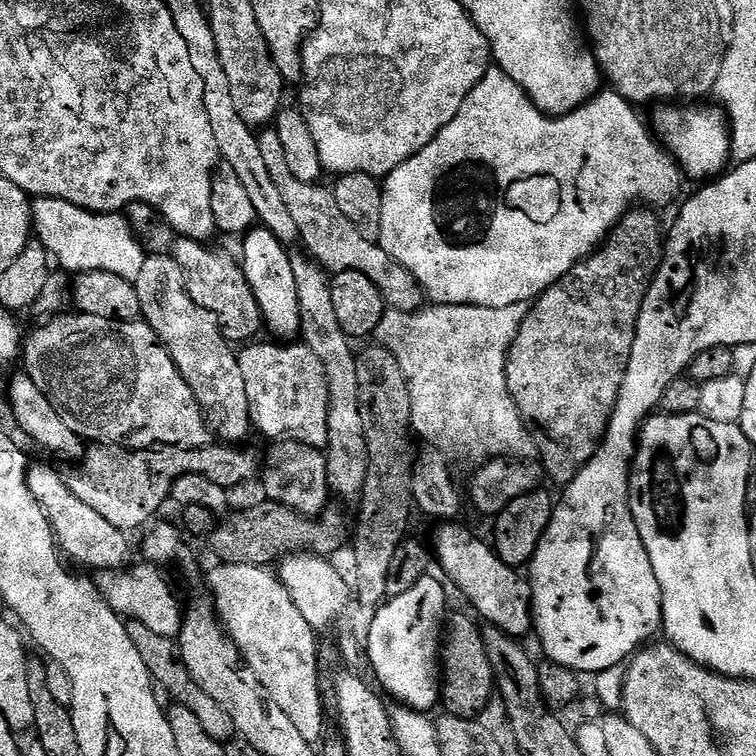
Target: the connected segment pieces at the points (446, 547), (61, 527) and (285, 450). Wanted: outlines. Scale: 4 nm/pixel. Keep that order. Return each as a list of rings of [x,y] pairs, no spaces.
[[[444,522],[439,525],[440,528],[436,532],[436,556],[434,552],[434,560],[440,563],[442,571],[448,575],[447,583],[457,588],[462,595],[468,599],[468,604],[473,608],[471,611],[485,625],[502,630],[508,636],[513,638],[521,638],[527,632],[531,633],[534,628],[532,618],[532,585],[527,579],[520,580],[520,576],[513,565],[502,562],[502,558],[496,553],[495,547],[491,543],[488,544],[484,540],[479,540],[474,533],[468,528],[463,528],[460,522]]]
[[[33,463],[28,469],[26,477],[30,494],[41,510],[44,511],[50,526],[52,535],[56,537],[57,545],[69,561],[77,560],[84,568],[92,568],[96,572],[105,572],[115,568],[127,568],[133,563],[132,544],[129,537],[118,526],[110,526],[98,510],[86,506],[82,498],[78,498],[68,489],[67,481],[54,469],[46,464]]]
[[[293,440],[276,442],[269,448],[272,449],[268,452],[268,464],[266,460],[266,467],[262,472],[262,480],[264,476],[264,492],[268,495],[265,497],[267,497],[271,503],[286,506],[291,512],[297,512],[300,516],[309,518],[319,517],[320,513],[329,507],[328,500],[330,501],[324,452],[319,448],[311,448],[305,444],[295,444]]]

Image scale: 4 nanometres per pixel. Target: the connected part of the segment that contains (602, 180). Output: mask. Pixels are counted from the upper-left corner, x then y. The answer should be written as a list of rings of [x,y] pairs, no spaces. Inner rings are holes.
[[[489,67],[478,86],[470,90],[466,102],[462,102],[462,110],[458,110],[453,120],[442,126],[440,133],[426,147],[418,150],[414,158],[402,162],[398,170],[383,177],[382,226],[378,241],[380,247],[416,279],[432,304],[469,304],[483,308],[501,308],[535,301],[536,297],[541,296],[551,284],[558,282],[576,263],[601,247],[607,241],[608,233],[633,206],[668,204],[679,194],[680,180],[682,181],[680,165],[661,147],[649,125],[645,121],[644,125],[636,112],[639,111],[617,92],[604,90],[570,114],[546,116],[534,107],[527,94],[501,68]]]

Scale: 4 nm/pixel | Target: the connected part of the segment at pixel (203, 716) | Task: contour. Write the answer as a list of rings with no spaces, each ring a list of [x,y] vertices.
[[[137,620],[127,621],[128,633],[130,634],[130,642],[134,642],[138,654],[142,654],[142,662],[146,662],[146,670],[150,670],[153,681],[161,689],[165,688],[169,692],[170,700],[175,704],[180,704],[193,711],[196,715],[201,727],[204,727],[205,733],[220,743],[227,743],[235,737],[236,727],[230,719],[230,714],[223,710],[214,698],[210,697],[202,690],[202,686],[198,686],[198,682],[194,682],[194,678],[190,678],[190,670],[186,670],[186,666],[180,657],[180,649],[177,641],[171,636],[163,636],[162,634],[154,634],[154,630],[149,630],[147,626],[142,626],[142,622]]]

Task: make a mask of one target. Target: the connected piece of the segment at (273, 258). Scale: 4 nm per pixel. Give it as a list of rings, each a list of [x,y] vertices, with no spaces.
[[[263,226],[253,227],[252,231],[247,233],[243,237],[242,243],[244,243],[244,260],[242,256],[242,267],[244,269],[244,277],[246,282],[250,282],[250,290],[254,290],[254,298],[258,302],[260,307],[260,318],[265,329],[268,328],[273,332],[275,339],[280,342],[292,342],[300,336],[300,307],[298,306],[298,282],[294,282],[294,266],[292,265],[292,256],[290,255],[289,249],[285,244],[282,243],[278,238],[274,238],[274,234],[270,234],[270,230]]]

